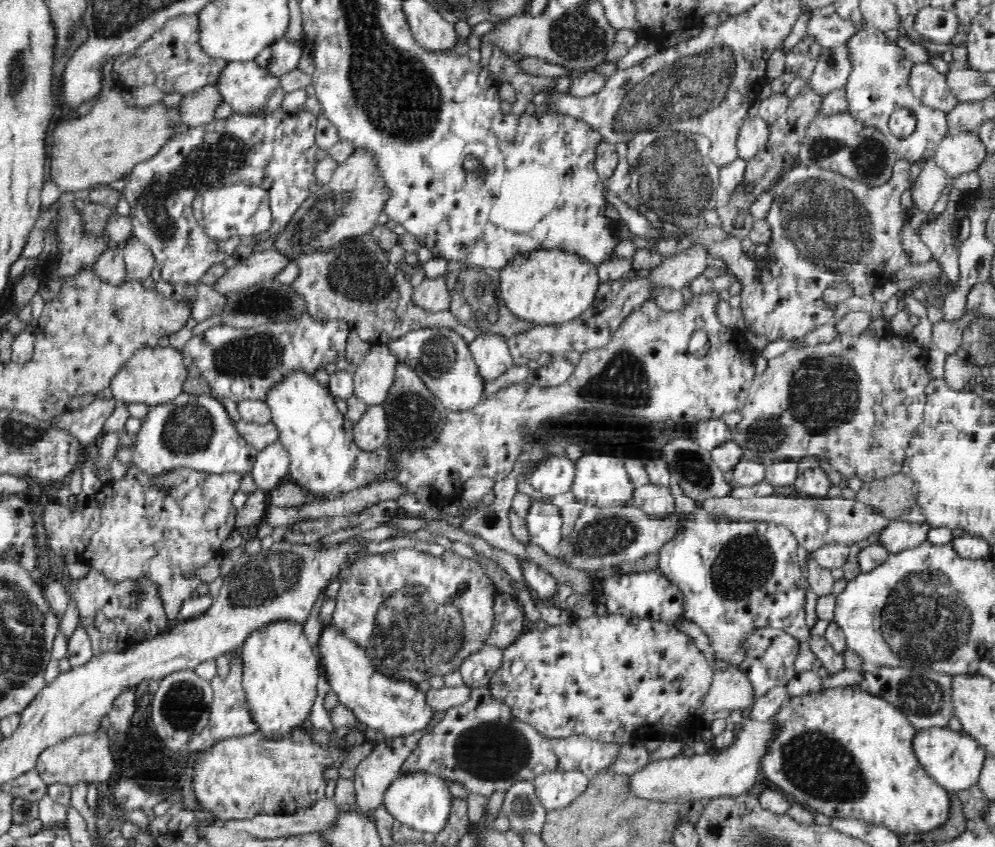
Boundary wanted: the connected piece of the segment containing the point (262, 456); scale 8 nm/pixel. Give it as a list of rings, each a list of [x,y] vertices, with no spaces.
[[[280,440],[258,451],[251,473],[258,488],[270,492],[287,481],[288,474],[289,452]]]

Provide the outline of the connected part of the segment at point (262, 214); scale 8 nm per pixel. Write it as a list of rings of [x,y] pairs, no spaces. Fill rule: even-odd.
[[[248,182],[199,193],[194,200],[193,212],[203,232],[216,241],[226,241],[240,236],[250,236],[254,239],[269,232],[273,224],[268,191]]]

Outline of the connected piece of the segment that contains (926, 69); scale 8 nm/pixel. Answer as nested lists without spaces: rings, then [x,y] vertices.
[[[913,63],[909,74],[911,93],[924,106],[947,113],[958,102],[946,82],[946,74],[926,63]]]

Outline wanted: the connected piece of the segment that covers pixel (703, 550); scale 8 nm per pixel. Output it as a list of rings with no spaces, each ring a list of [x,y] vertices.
[[[672,483],[672,495],[676,499],[676,511],[682,513],[682,530],[662,546],[658,568],[676,585],[686,597],[686,620],[696,623],[708,634],[710,646],[718,660],[726,661],[731,668],[738,668],[743,659],[741,640],[754,627],[770,625],[782,628],[800,641],[796,672],[817,671],[822,661],[807,647],[808,624],[806,624],[806,591],[802,586],[802,574],[798,563],[797,540],[786,527],[773,522],[714,521],[700,504],[684,496],[678,484]]]

